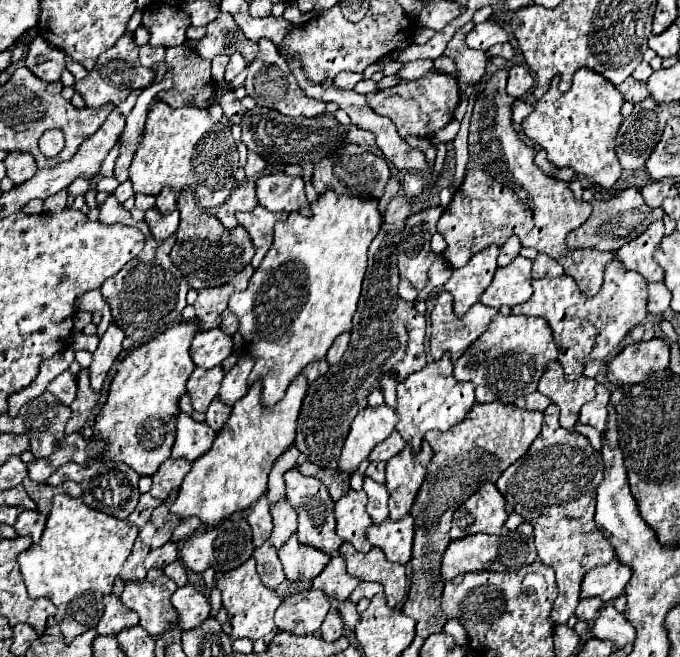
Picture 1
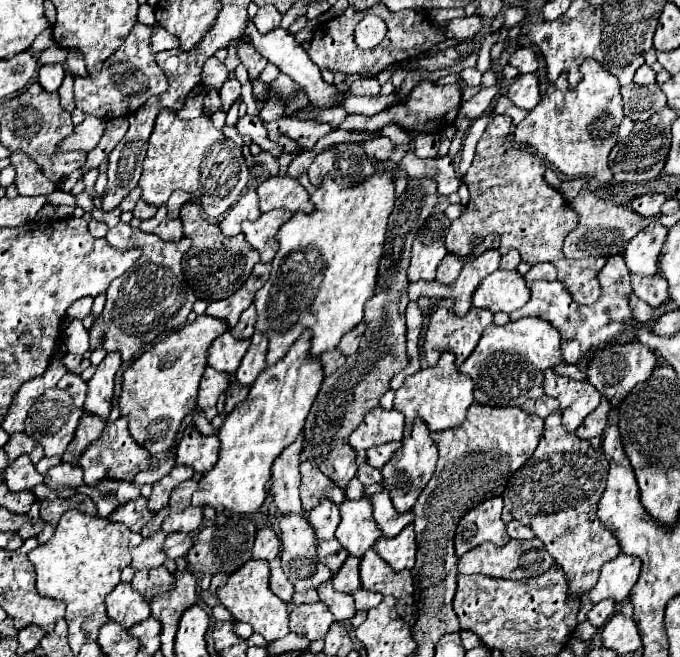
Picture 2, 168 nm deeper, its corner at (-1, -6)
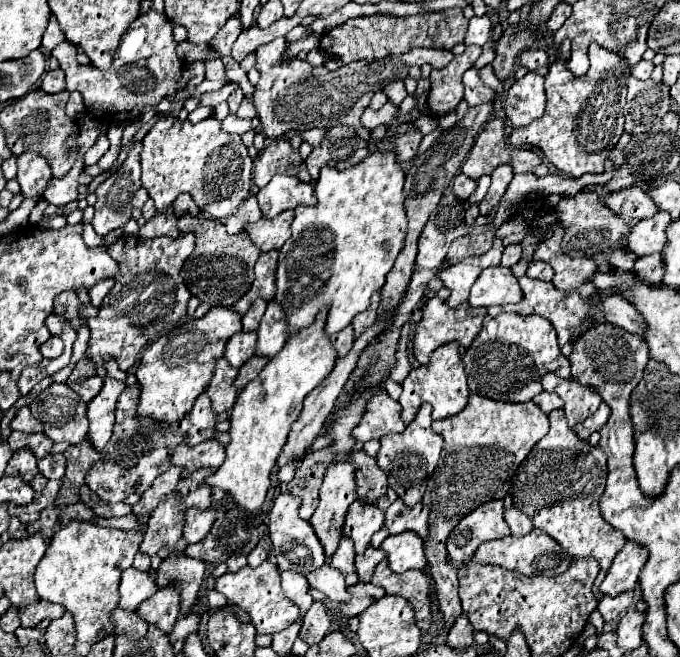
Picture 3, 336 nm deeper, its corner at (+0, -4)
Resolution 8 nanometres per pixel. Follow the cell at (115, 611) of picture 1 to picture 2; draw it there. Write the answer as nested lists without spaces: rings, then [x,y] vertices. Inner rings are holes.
[[[119,583],[107,597],[107,615],[111,621],[123,625],[125,629],[131,629],[133,625],[145,621],[149,617],[149,603],[143,599],[143,595],[135,593],[129,583]]]

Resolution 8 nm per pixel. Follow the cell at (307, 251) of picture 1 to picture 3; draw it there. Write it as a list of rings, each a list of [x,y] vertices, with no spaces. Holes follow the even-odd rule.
[[[374,151],[374,153],[370,153],[370,157],[366,157],[366,161],[360,161],[358,165],[352,165],[350,169],[342,169],[342,171],[332,169],[332,167],[328,167],[328,165],[322,167],[320,179],[318,179],[316,191],[314,191],[318,203],[316,203],[314,207],[296,207],[296,209],[294,209],[294,211],[296,211],[296,217],[294,217],[294,221],[292,221],[292,237],[284,243],[284,247],[280,249],[280,257],[278,257],[276,297],[274,297],[274,301],[278,301],[278,303],[284,307],[286,315],[288,315],[290,333],[296,333],[298,329],[310,325],[310,323],[314,321],[316,313],[320,311],[320,307],[324,307],[324,305],[330,305],[330,313],[328,313],[328,321],[326,321],[326,329],[324,329],[328,335],[338,333],[340,329],[344,329],[346,325],[350,325],[352,319],[354,319],[358,313],[362,313],[362,311],[366,311],[366,309],[370,307],[370,297],[372,297],[372,293],[376,293],[378,289],[382,289],[388,271],[392,269],[394,259],[398,257],[398,253],[400,253],[400,249],[402,249],[402,245],[404,245],[406,223],[408,223],[408,221],[406,221],[406,209],[404,209],[404,199],[406,199],[406,195],[404,195],[404,179],[406,179],[406,175],[404,175],[400,163],[396,161],[394,151]]]

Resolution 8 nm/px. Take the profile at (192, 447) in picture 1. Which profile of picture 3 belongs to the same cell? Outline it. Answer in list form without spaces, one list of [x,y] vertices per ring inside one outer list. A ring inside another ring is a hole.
[[[204,441],[198,443],[196,447],[188,447],[188,445],[178,445],[178,449],[174,449],[172,455],[172,465],[182,467],[182,479],[188,477],[192,471],[202,469],[202,467],[212,467],[218,469],[218,465],[222,465],[222,461],[226,459],[226,451],[224,447],[216,441]]]

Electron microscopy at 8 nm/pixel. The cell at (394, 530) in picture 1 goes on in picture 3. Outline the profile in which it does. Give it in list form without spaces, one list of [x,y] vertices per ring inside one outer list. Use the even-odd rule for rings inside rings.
[[[414,531],[386,537],[382,543],[382,549],[386,551],[390,569],[394,573],[404,573],[408,569],[426,571],[428,567],[428,561],[424,555],[424,541]]]

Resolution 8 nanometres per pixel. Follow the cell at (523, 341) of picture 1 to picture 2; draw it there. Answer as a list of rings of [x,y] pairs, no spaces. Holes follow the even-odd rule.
[[[535,317],[509,321],[507,325],[489,325],[475,351],[459,367],[463,375],[469,375],[475,383],[475,401],[481,405],[519,407],[527,399],[543,395],[543,377],[547,369],[555,369],[563,363],[559,351],[559,331],[551,323]]]

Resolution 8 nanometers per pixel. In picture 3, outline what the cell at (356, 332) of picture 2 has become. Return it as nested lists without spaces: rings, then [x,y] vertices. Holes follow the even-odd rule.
[[[380,291],[372,295],[372,305],[370,305],[370,309],[364,311],[364,313],[358,313],[358,315],[354,317],[352,325],[354,325],[356,335],[360,335],[362,331],[366,331],[370,325],[374,325],[376,317],[378,317],[378,313],[376,313],[376,311],[378,311],[378,305],[380,305]]]

